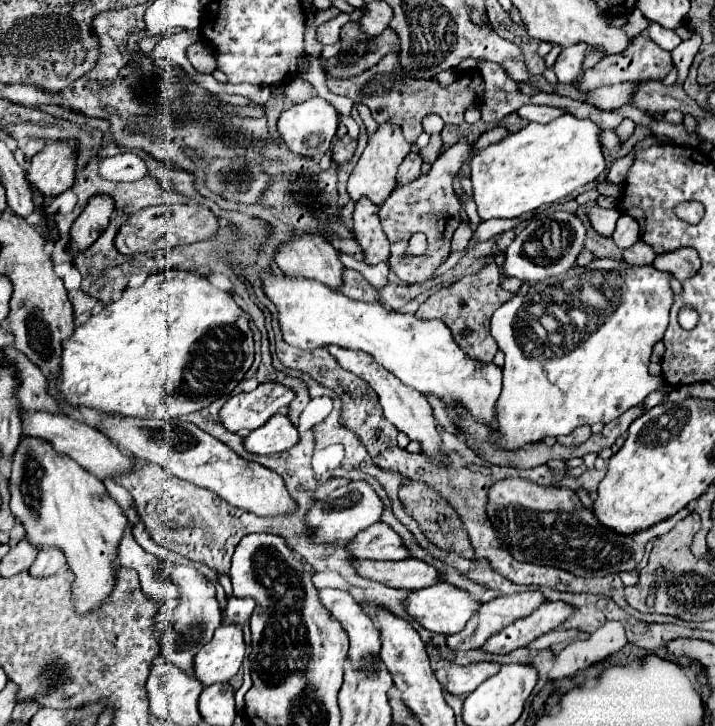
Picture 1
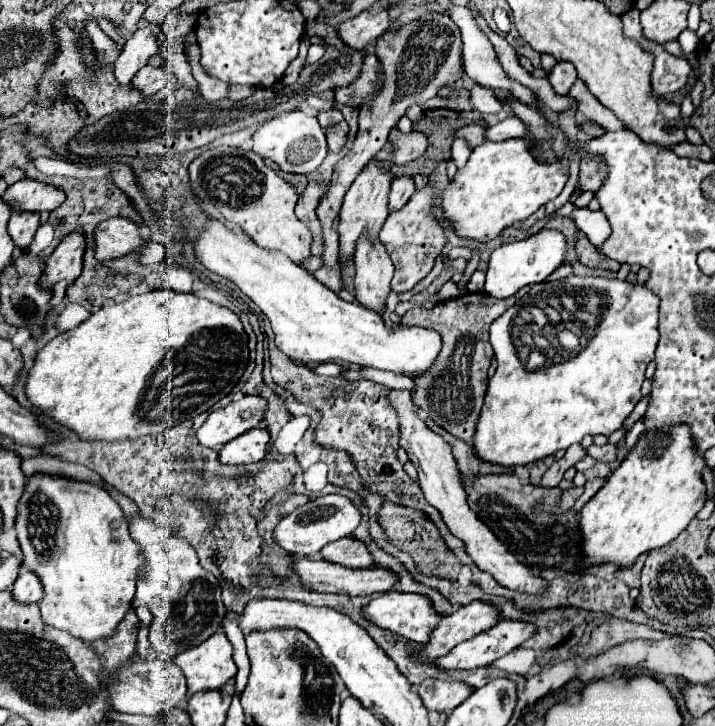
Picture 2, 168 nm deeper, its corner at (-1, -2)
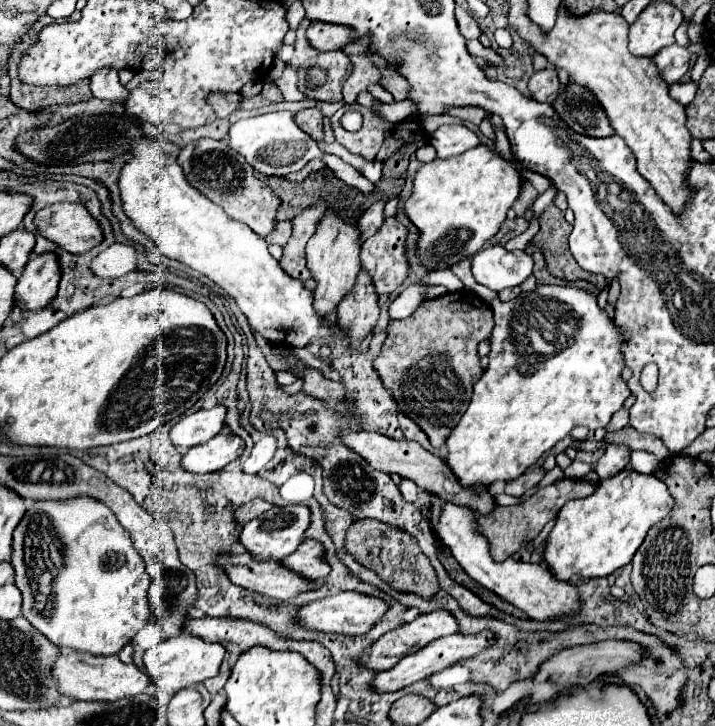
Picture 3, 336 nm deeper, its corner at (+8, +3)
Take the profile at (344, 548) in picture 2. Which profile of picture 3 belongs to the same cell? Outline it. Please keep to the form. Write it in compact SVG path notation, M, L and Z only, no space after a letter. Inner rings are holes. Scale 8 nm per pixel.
M303 540L301 548L297 548L291 556L285 556L281 564L307 580L325 578L331 570L323 558L323 546L315 540Z

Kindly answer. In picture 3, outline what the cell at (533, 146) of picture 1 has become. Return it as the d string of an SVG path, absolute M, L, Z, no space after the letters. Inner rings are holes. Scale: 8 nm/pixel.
M475 146L461 156L447 158L447 160L431 160L423 164L413 180L413 192L409 200L405 202L403 210L407 218L415 224L419 230L417 238L417 258L427 268L427 272L433 270L445 270L453 264L461 262L463 258L473 256L483 248L483 244L491 239L505 222L507 210L513 206L521 190L521 174L515 170L513 164L503 160L497 152L489 150L487 146Z

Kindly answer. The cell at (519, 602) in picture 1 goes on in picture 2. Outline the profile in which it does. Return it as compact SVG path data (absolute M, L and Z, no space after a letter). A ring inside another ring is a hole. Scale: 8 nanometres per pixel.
M472 601L460 611L444 617L440 625L432 631L426 647L416 657L422 661L442 657L450 653L450 649L454 649L458 643L468 641L470 637L486 629L492 629L498 621L502 621L502 615L494 603Z

